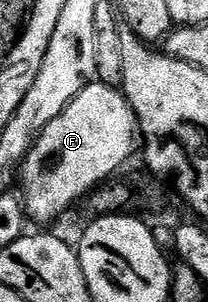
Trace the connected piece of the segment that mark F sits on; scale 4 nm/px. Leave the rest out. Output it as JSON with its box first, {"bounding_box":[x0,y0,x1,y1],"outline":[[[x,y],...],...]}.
{"bounding_box":[21,83,139,221],"outline":[[[88,83],[65,111],[35,140],[21,166],[21,200],[28,218],[55,221],[74,201],[111,177],[137,153],[139,120],[126,97],[114,85]]]}

